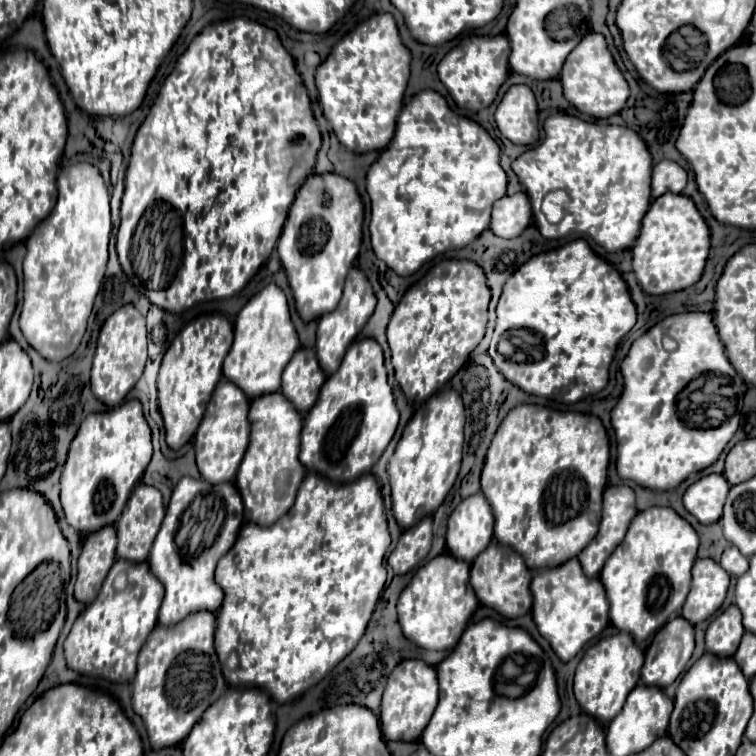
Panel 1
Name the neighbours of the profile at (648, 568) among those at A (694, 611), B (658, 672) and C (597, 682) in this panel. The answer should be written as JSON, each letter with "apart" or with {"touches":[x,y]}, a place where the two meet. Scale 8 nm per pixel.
{"A":{"touches":[689,588]},"B":{"touches":[665,624]},"C":{"touches":[632,637]}}

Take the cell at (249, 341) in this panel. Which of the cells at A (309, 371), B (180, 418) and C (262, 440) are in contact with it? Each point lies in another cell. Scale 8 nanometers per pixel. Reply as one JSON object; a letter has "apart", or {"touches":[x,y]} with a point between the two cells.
{"A":{"touches":[285,367]},"B":{"touches":[228,351]},"C":{"touches":[265,393]}}

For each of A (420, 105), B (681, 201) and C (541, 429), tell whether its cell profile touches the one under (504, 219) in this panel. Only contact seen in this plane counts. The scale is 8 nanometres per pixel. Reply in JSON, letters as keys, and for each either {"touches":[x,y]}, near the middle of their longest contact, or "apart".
{"A":{"touches":[492,209]},"B":"apart","C":"apart"}

